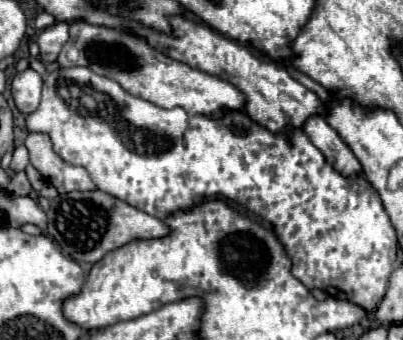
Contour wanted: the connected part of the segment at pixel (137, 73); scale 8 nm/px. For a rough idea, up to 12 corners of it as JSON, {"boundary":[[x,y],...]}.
{"boundary":[[69,24],[57,62],[189,116],[243,112],[245,94],[121,28]]}

